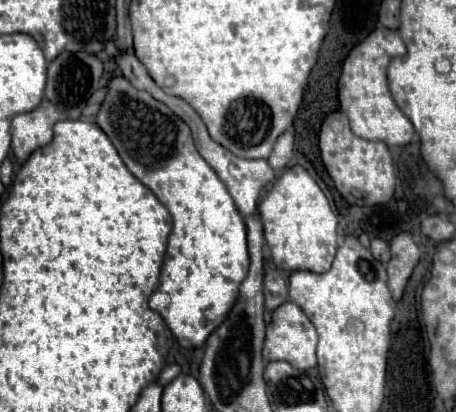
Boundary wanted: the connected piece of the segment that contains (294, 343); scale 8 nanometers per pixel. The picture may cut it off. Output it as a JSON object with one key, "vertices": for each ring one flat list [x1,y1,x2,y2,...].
{"vertices":[[293,302,281,304,273,312,271,322,267,324,267,336,265,336,265,344,263,344,263,358,267,362,285,360,285,362,291,362,291,366,295,366,299,370,309,370,309,368,317,366,315,348,317,348,317,332,315,332,315,326,311,324,311,320,303,314,303,310,297,304,293,304]]}

